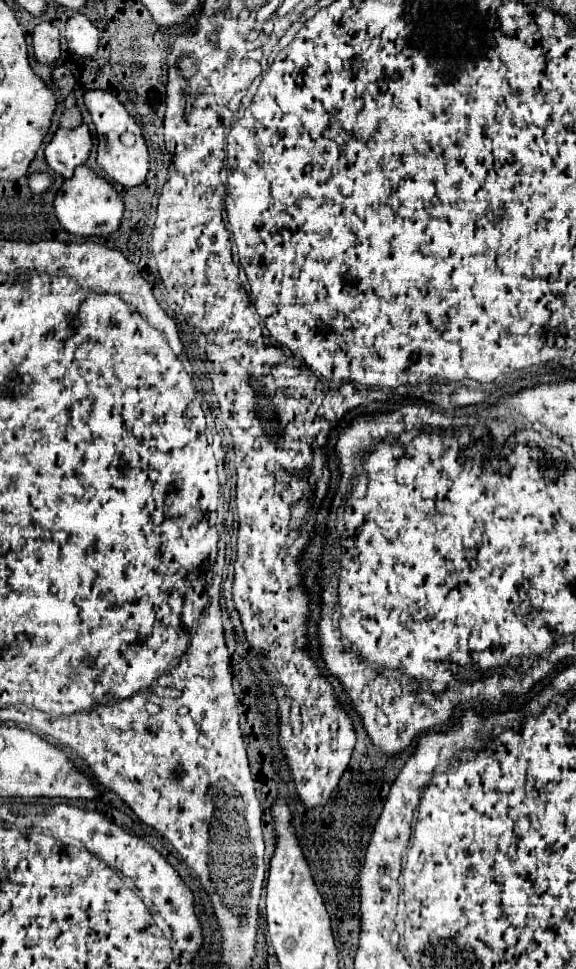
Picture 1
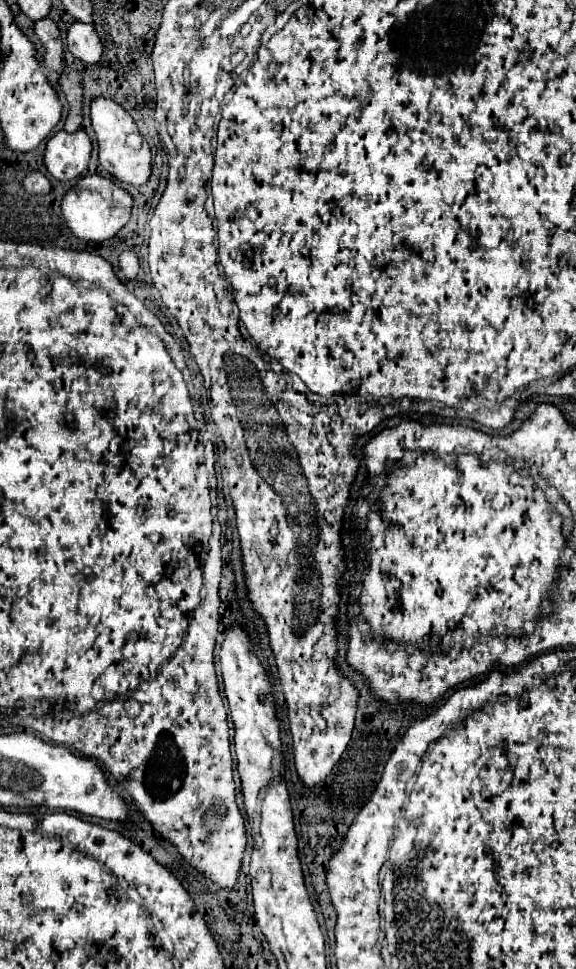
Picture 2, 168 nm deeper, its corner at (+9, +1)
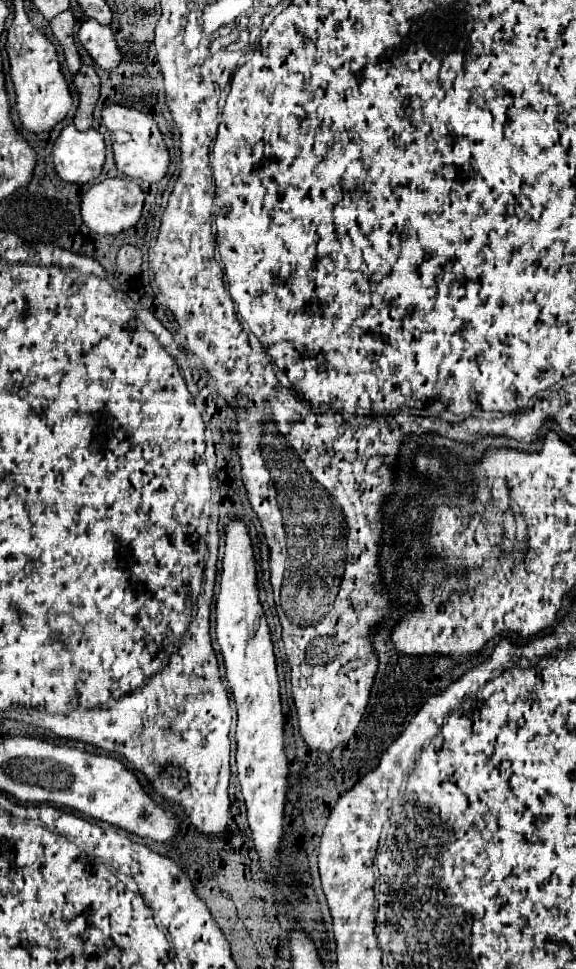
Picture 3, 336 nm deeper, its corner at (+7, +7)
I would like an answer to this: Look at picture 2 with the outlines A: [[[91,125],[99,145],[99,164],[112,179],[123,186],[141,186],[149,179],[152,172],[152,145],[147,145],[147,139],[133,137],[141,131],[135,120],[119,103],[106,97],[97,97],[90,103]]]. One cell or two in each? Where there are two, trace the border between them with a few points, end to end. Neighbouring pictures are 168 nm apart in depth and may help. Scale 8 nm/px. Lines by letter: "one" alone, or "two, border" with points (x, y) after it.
A: one

